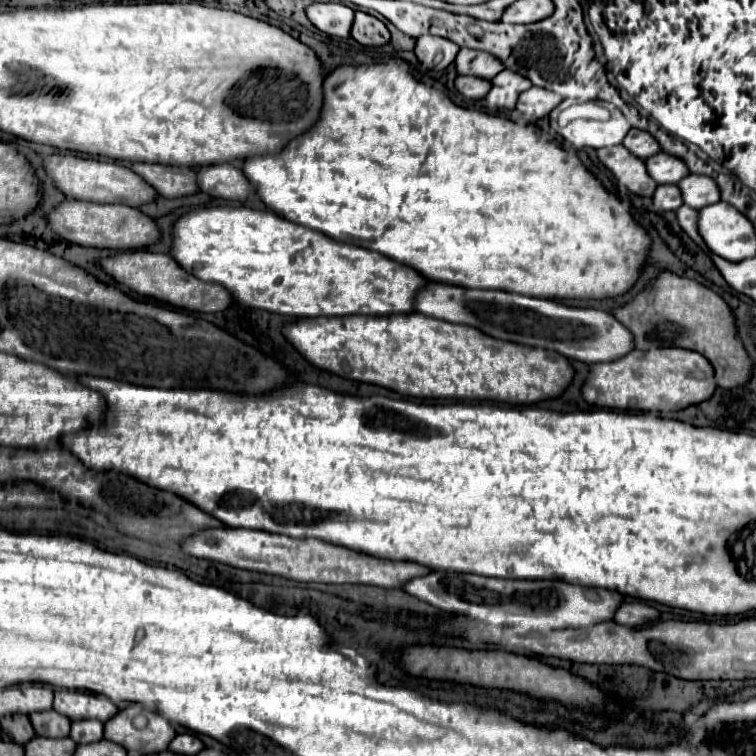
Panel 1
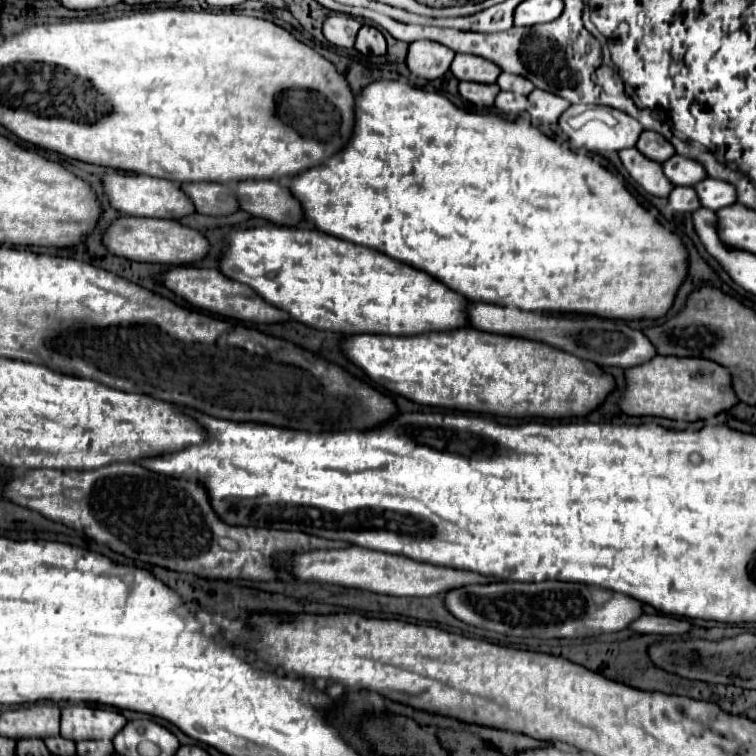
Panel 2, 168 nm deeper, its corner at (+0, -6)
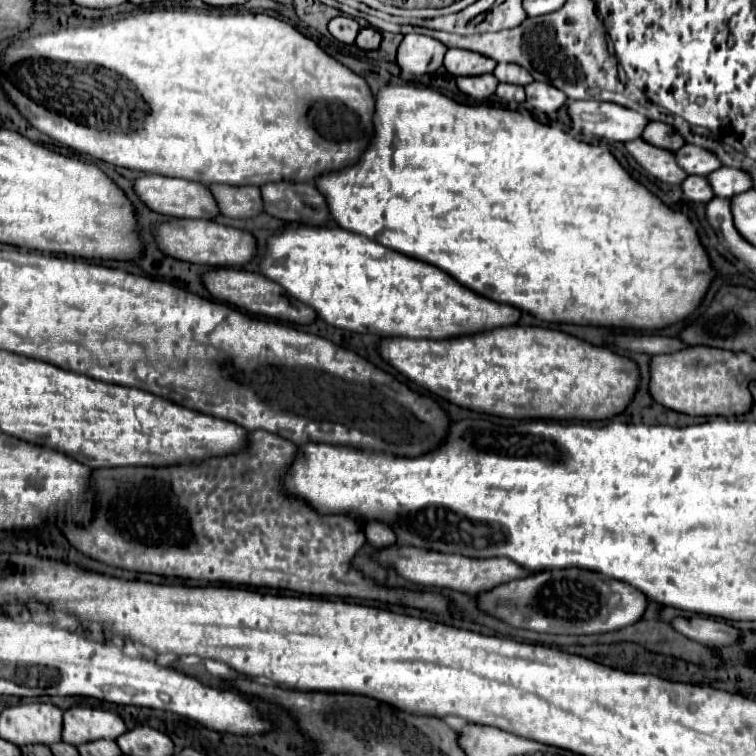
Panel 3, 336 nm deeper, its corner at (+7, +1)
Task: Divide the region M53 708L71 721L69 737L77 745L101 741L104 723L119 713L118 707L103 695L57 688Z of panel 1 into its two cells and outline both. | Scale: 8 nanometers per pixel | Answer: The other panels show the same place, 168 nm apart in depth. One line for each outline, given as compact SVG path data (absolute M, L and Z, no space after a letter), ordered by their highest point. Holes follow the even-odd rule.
M61 688L55 689L53 708L71 722L94 719L104 724L119 713L118 707L103 695Z
M84 719L71 722L69 737L77 745L85 745L101 741L104 738L104 725L101 721Z

